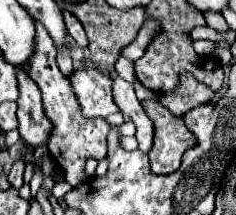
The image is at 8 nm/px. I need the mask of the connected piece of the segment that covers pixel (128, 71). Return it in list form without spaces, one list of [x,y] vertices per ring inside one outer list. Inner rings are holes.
[[[119,56],[115,70],[117,70],[119,78],[123,78],[123,80],[127,80],[127,82],[131,82],[131,84],[137,82],[137,78],[135,78],[135,70],[133,70],[133,62],[129,62],[127,58]]]

